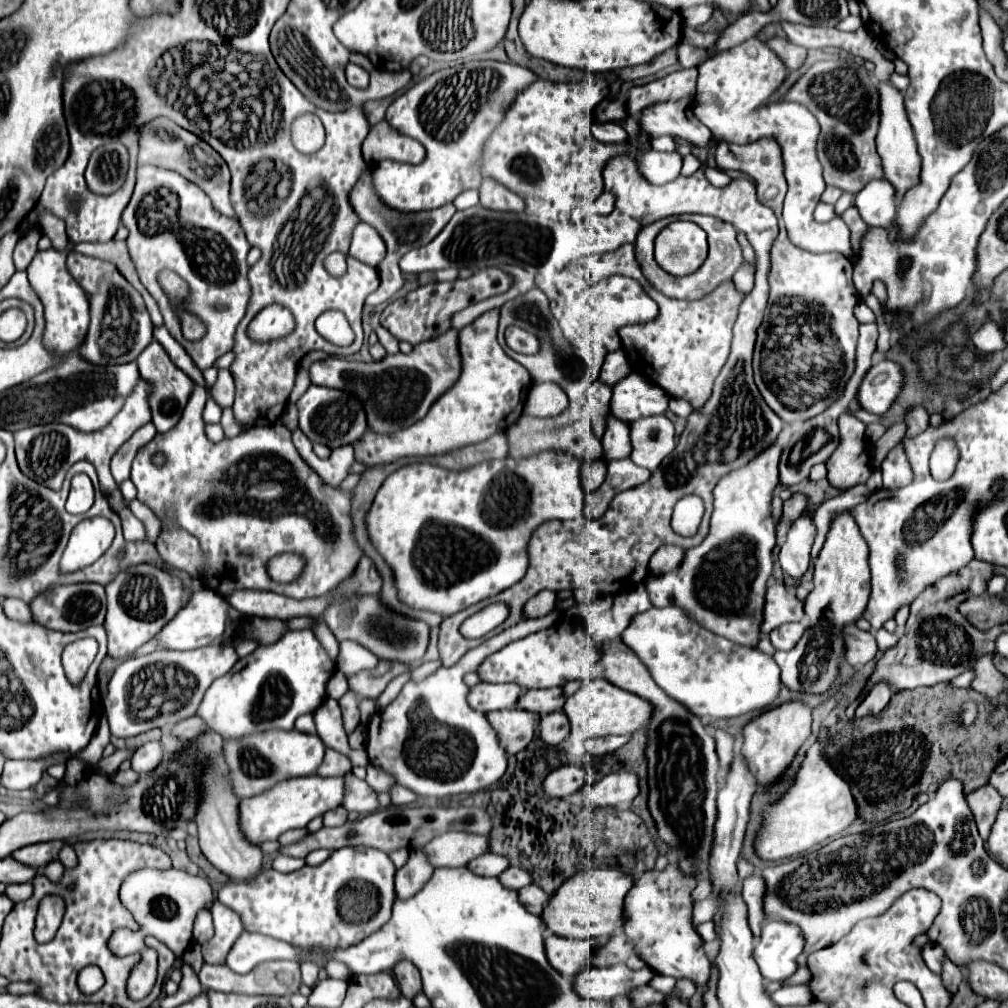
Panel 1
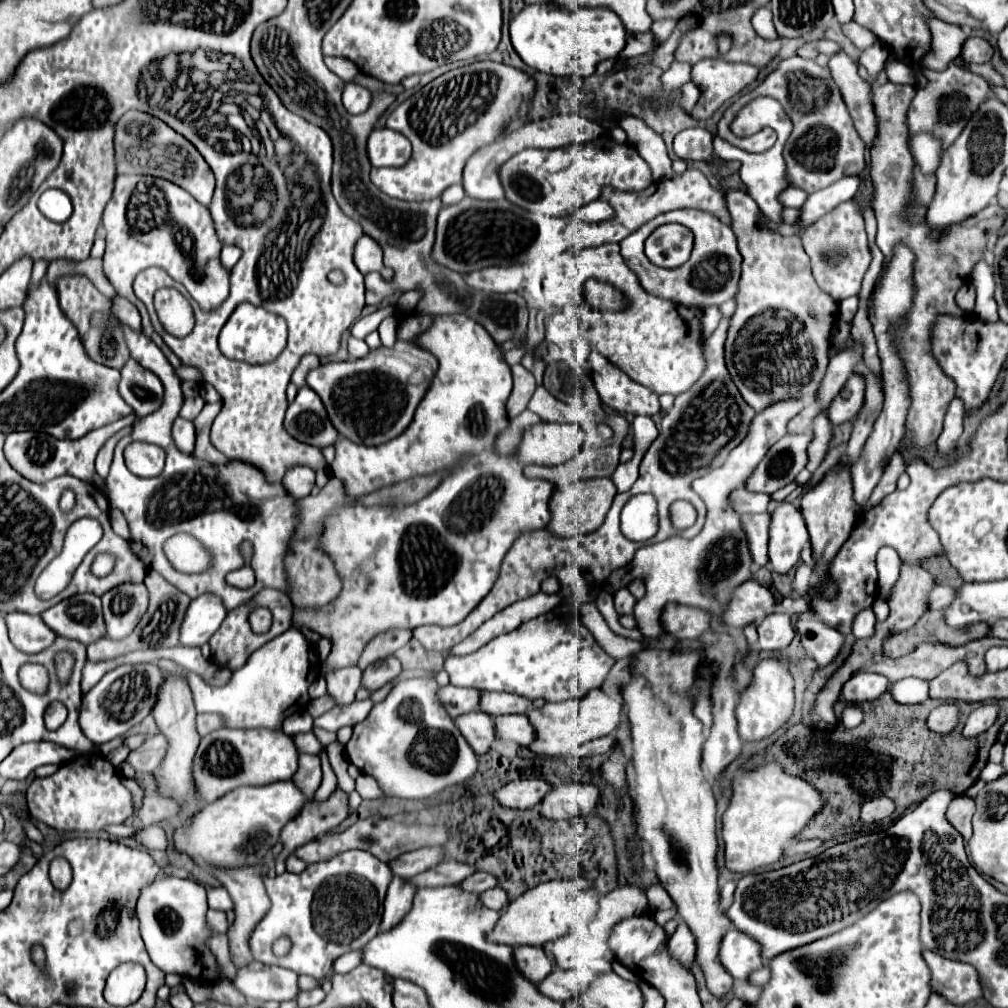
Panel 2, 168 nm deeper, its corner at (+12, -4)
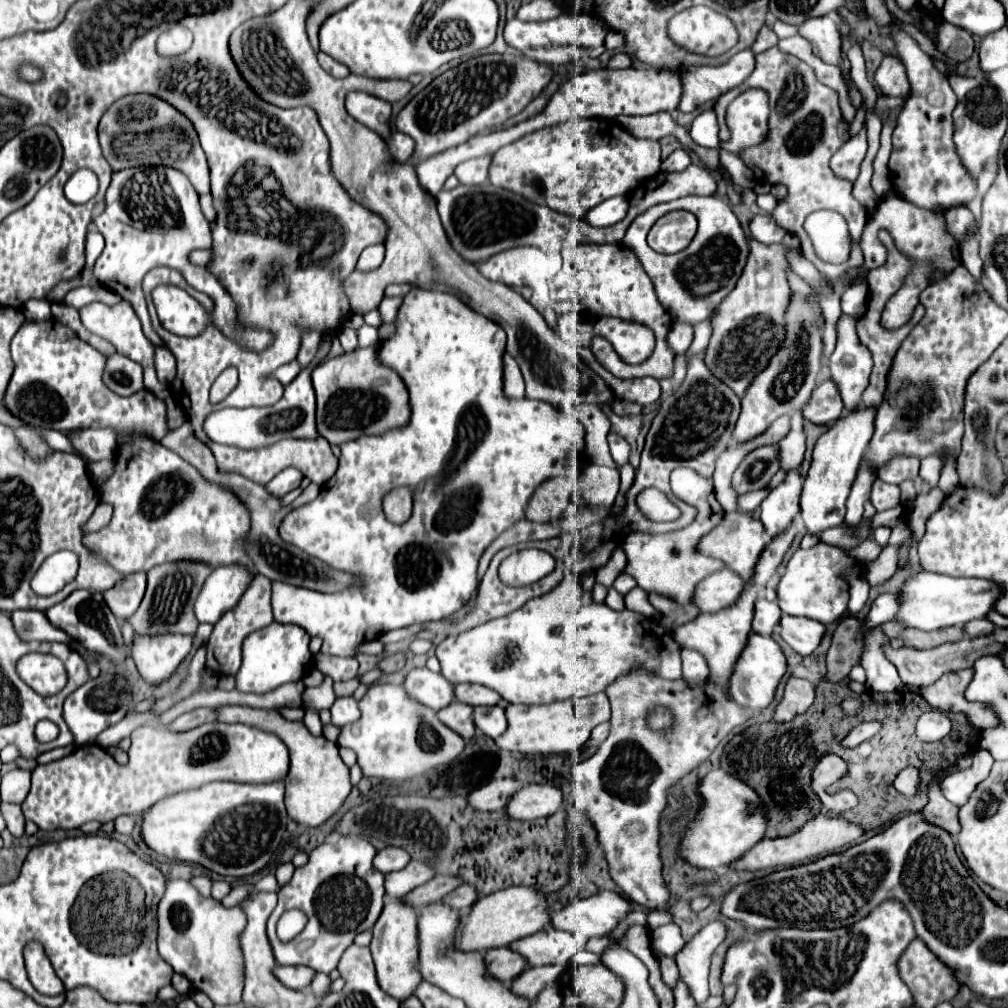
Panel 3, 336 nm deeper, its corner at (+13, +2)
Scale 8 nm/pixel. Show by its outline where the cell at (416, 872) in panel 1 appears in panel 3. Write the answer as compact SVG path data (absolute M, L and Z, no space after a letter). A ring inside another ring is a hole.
M388 899L380 919L374 925L374 939L370 943L370 949L376 965L376 979L380 981L384 993L396 997L398 1001L404 1001L410 995L414 995L416 985L420 985L422 981L420 971L416 969L416 957L418 957L416 921L418 913L414 907L404 905L400 899Z

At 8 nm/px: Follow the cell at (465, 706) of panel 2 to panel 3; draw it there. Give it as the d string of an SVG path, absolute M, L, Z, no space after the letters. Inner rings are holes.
M426 667L410 669L404 677L404 689L408 697L414 701L420 701L422 705L428 705L430 709L442 709L450 705L454 697L454 685L440 677L438 673L432 673Z

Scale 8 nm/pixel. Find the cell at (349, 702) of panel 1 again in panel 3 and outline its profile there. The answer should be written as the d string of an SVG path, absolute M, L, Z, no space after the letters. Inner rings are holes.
M324 653L314 655L314 667L334 681L348 681L358 675L356 657L324 657Z

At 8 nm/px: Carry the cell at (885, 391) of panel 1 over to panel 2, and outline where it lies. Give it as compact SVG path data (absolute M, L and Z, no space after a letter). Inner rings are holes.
M855 373L831 403L829 419L835 425L853 421L859 415L863 403L865 403L865 379L861 379L861 375Z

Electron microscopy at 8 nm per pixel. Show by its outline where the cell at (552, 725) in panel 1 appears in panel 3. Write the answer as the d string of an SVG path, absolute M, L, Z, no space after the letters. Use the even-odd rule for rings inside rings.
M498 705L494 707L474 707L474 725L488 737L498 737L500 733L506 731L508 723L504 717L504 709L500 709Z

